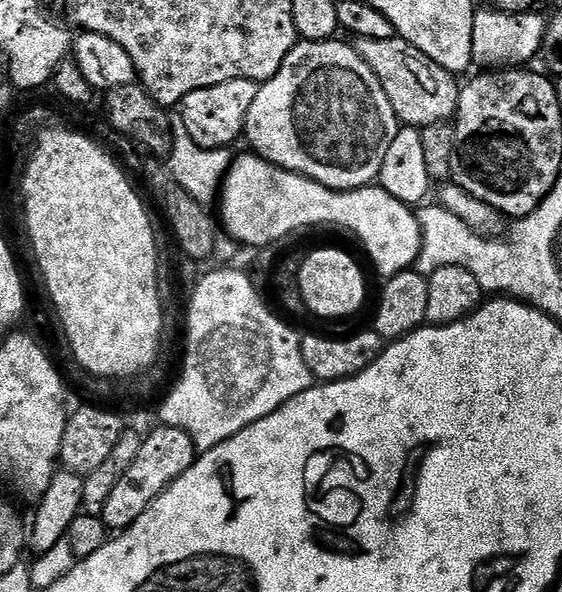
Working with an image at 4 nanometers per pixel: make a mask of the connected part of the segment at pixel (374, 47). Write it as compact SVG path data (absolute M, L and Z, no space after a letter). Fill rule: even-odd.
M374 38L373 40L357 39L354 44L356 53L374 70L378 82L382 82L382 90L386 90L386 98L390 98L390 106L394 106L394 114L401 125L410 128L429 128L431 124L443 124L451 121L460 105L461 81L453 73L447 72L434 58L426 58L422 50L418 50L410 42L394 38Z

